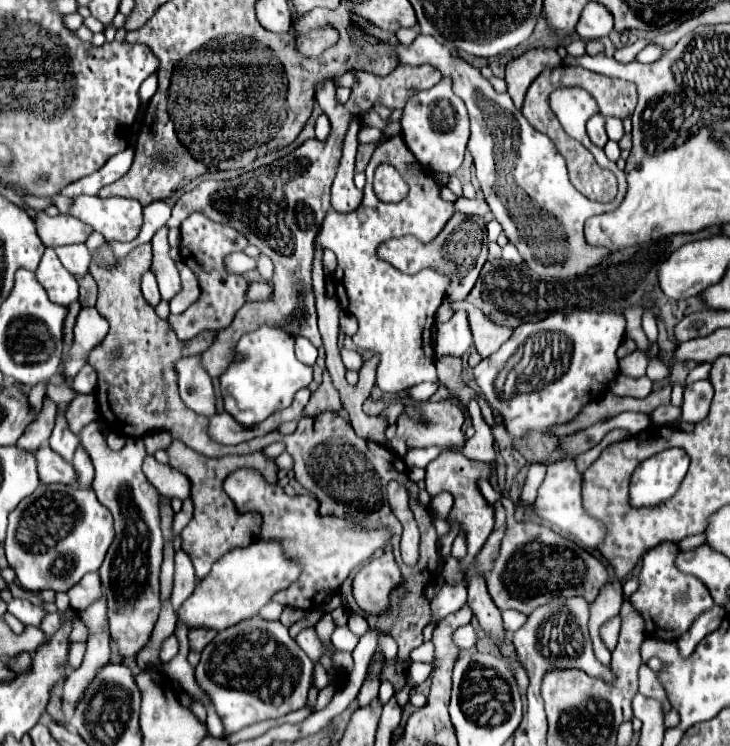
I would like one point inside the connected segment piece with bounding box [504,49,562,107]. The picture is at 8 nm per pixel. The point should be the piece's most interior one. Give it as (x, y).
(520, 72)

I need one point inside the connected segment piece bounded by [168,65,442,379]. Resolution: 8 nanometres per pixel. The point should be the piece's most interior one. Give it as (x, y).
(279, 208)

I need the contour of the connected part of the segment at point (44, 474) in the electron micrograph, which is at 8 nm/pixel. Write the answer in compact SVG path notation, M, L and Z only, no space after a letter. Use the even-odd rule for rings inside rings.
M50 445L40 447L36 451L36 461L38 461L38 475L40 481L50 485L50 483L66 483L66 485L74 485L74 467L70 463L66 463L58 453L54 453L50 449Z

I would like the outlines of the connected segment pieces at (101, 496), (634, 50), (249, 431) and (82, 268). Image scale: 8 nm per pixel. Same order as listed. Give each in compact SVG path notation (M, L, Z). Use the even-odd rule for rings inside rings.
M94 419L80 431L78 438L96 469L92 489L98 501L110 509L114 517L116 537L98 571L108 597L112 643L122 657L134 657L148 643L160 613L158 567L162 563L164 545L158 507L160 493L142 473L142 463L148 453L140 437L126 439L126 453L114 453L106 445L106 439L100 431L100 419Z
M638 39L634 45L626 45L626 47L618 49L618 51L614 53L614 59L616 59L618 63L632 63L632 61L636 61L636 55L640 53L640 49L644 49L644 45L648 45L648 41Z
M300 389L290 407L280 409L278 413L272 413L266 421L262 421L258 425L252 425L252 427L242 427L228 413L216 413L214 417L210 417L210 425L208 425L210 439L218 441L220 445L238 445L238 443L250 441L254 437L266 435L266 433L278 429L286 421L300 419L302 409L308 403L308 397L310 397L310 391L308 389Z
M78 243L78 245L64 245L64 247L56 247L54 251L58 251L58 259L60 263L74 275L86 275L88 269L90 269L90 251L84 243Z

